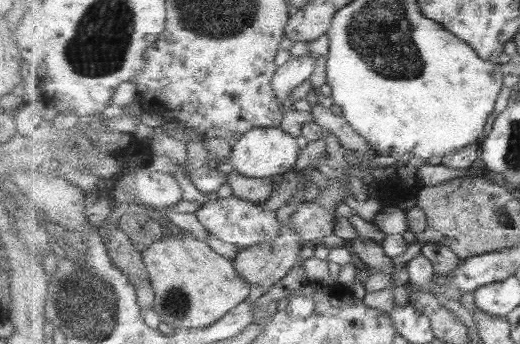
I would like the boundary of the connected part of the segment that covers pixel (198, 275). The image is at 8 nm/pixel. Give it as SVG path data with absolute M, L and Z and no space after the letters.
M182 231L181 235L164 233L158 240L142 247L143 259L148 269L155 294L154 308L162 322L174 328L206 328L218 323L248 298L251 284L239 275L233 259L214 252L206 241L198 240L191 233Z

